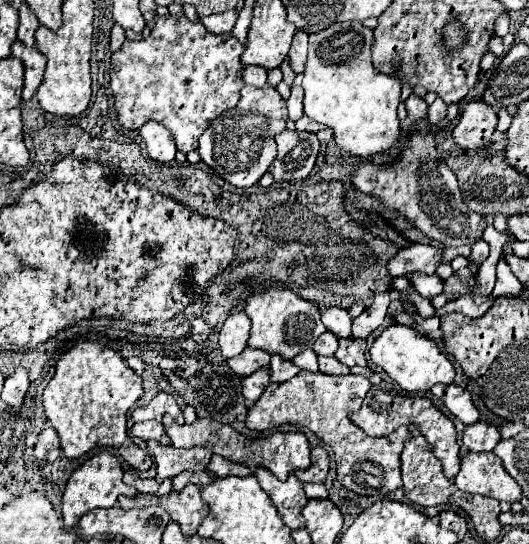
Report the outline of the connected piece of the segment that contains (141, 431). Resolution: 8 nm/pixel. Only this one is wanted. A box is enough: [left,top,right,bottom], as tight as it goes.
[131,419,165,439]

